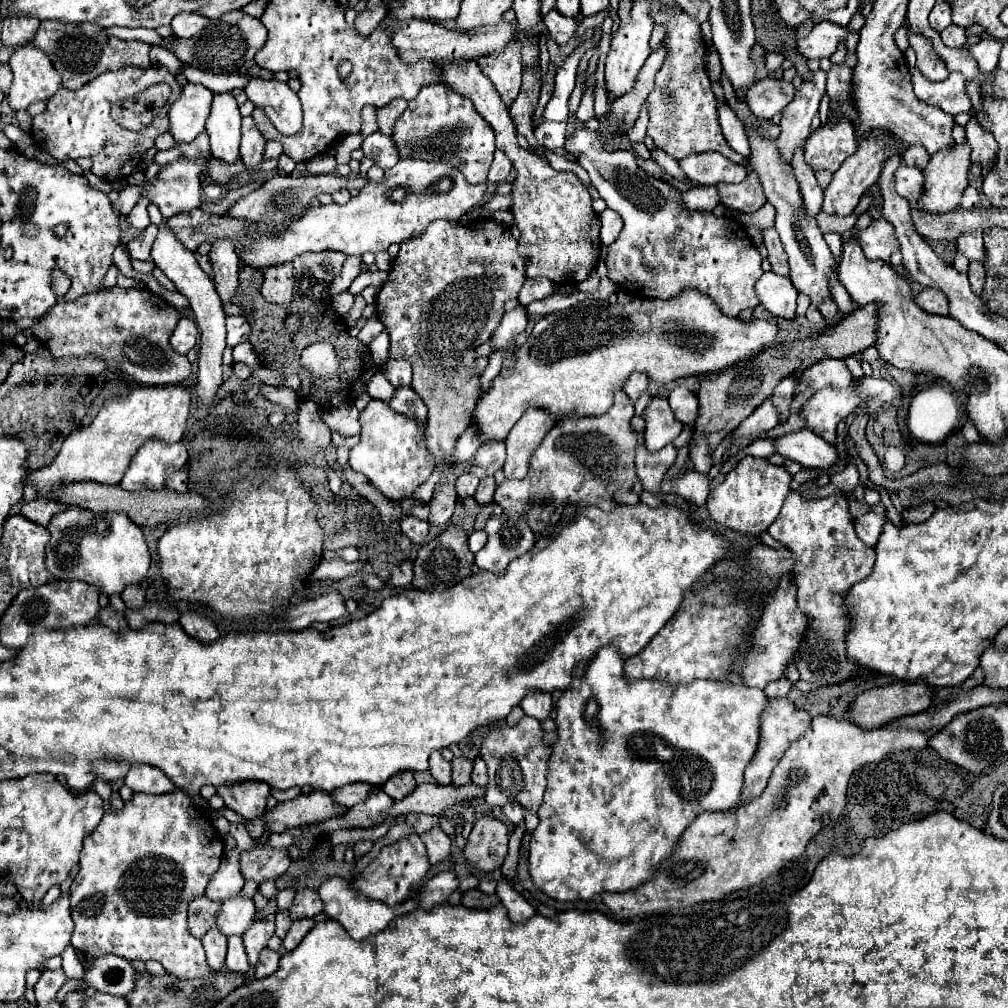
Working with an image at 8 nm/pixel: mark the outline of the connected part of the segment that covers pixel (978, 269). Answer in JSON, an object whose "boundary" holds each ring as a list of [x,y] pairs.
{"boundary":[[[970,262],[968,278],[970,278],[970,284],[972,284],[974,294],[982,296],[982,290],[984,290],[984,280],[986,280],[986,270],[984,270],[984,266],[980,266],[978,262]]]}

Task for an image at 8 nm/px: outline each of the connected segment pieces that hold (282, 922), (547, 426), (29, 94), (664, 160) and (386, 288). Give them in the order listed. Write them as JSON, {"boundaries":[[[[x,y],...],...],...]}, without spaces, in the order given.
{"boundaries":[[[[278,910],[278,914],[276,914],[276,936],[284,938],[290,926],[292,926],[292,920],[288,916],[288,910]]],[[[530,408],[526,414],[516,422],[506,438],[506,464],[504,474],[506,478],[524,478],[528,474],[528,462],[532,452],[540,446],[542,438],[552,430],[554,420],[540,408]]],[[[32,44],[18,48],[10,56],[10,68],[14,80],[8,90],[8,102],[14,112],[26,110],[32,102],[48,100],[62,88],[60,74],[54,70],[46,52]]],[[[652,148],[652,158],[670,174],[670,176],[674,176],[674,178],[678,178],[679,181],[687,181],[686,174],[680,170],[680,166],[678,166],[678,162],[672,158],[672,156],[668,156],[666,152],[660,152],[660,148]]],[[[478,218],[470,224],[434,220],[426,226],[422,236],[404,240],[400,244],[400,254],[392,262],[390,276],[382,284],[376,298],[376,314],[384,328],[390,334],[390,358],[406,358],[412,364],[414,380],[412,388],[428,406],[426,420],[426,444],[436,460],[436,464],[444,466],[442,478],[434,488],[434,496],[430,500],[430,518],[428,522],[434,526],[444,526],[456,506],[456,490],[454,490],[454,458],[452,452],[456,448],[458,438],[470,426],[470,414],[480,396],[480,378],[470,378],[470,372],[476,362],[476,348],[486,342],[504,316],[504,302],[510,298],[518,298],[518,292],[526,280],[524,274],[524,258],[516,252],[516,238],[510,228],[498,224],[492,218]]]]}

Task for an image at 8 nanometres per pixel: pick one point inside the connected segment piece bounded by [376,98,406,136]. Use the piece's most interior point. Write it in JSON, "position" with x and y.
{"position":[386,116]}

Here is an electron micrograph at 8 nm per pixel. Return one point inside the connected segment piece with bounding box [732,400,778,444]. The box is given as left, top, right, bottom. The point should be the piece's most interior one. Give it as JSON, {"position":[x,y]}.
{"position":[765,417]}

